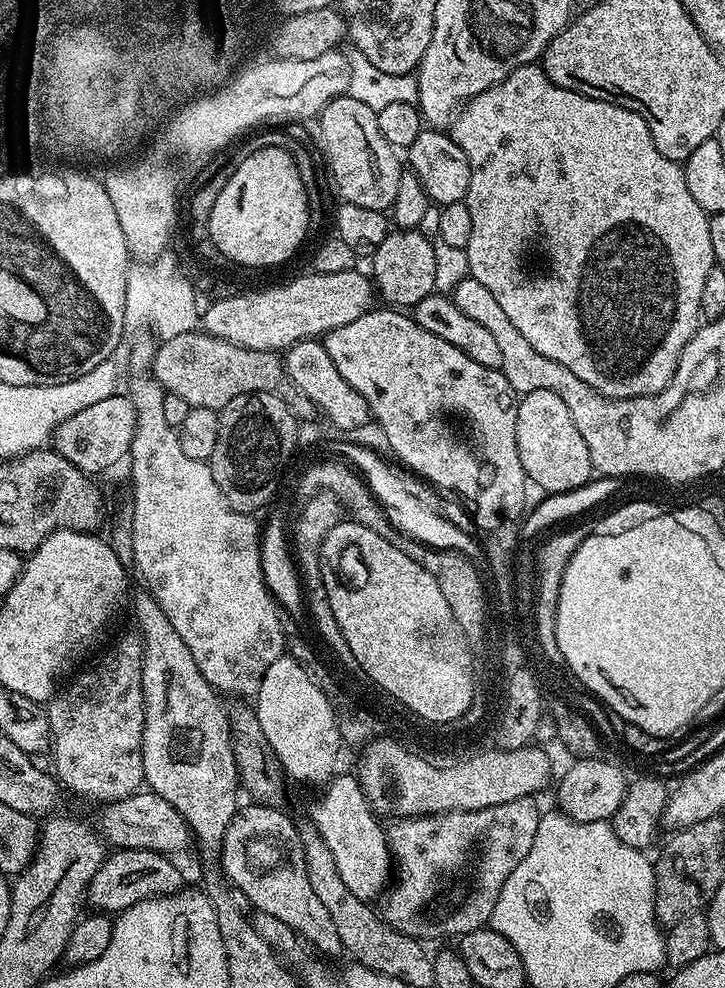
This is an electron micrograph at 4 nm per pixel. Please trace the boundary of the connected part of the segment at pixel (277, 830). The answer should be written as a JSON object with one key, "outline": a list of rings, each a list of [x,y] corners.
{"outline":[[[255,802],[249,803],[249,805],[249,808],[241,807],[237,811],[222,842],[219,867],[224,869],[229,884],[233,888],[242,890],[242,894],[246,894],[249,905],[256,912],[265,912],[270,914],[270,918],[278,918],[282,922],[286,922],[286,926],[290,926],[290,930],[294,930],[307,947],[309,944],[310,947],[317,948],[321,952],[317,952],[321,957],[332,958],[328,956],[341,955],[344,952],[344,947],[338,938],[338,930],[334,930],[334,921],[326,911],[326,906],[322,906],[322,902],[310,887],[298,824],[295,824],[283,812],[285,810],[283,807]]]}

